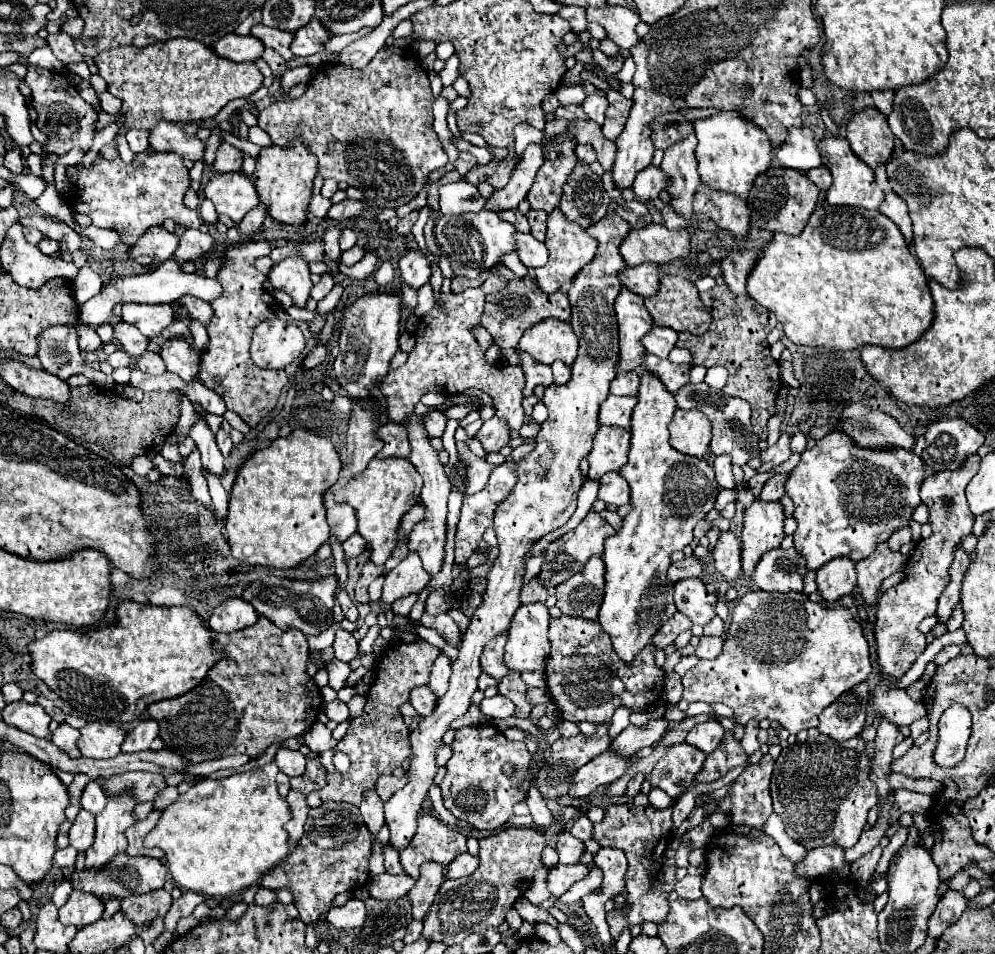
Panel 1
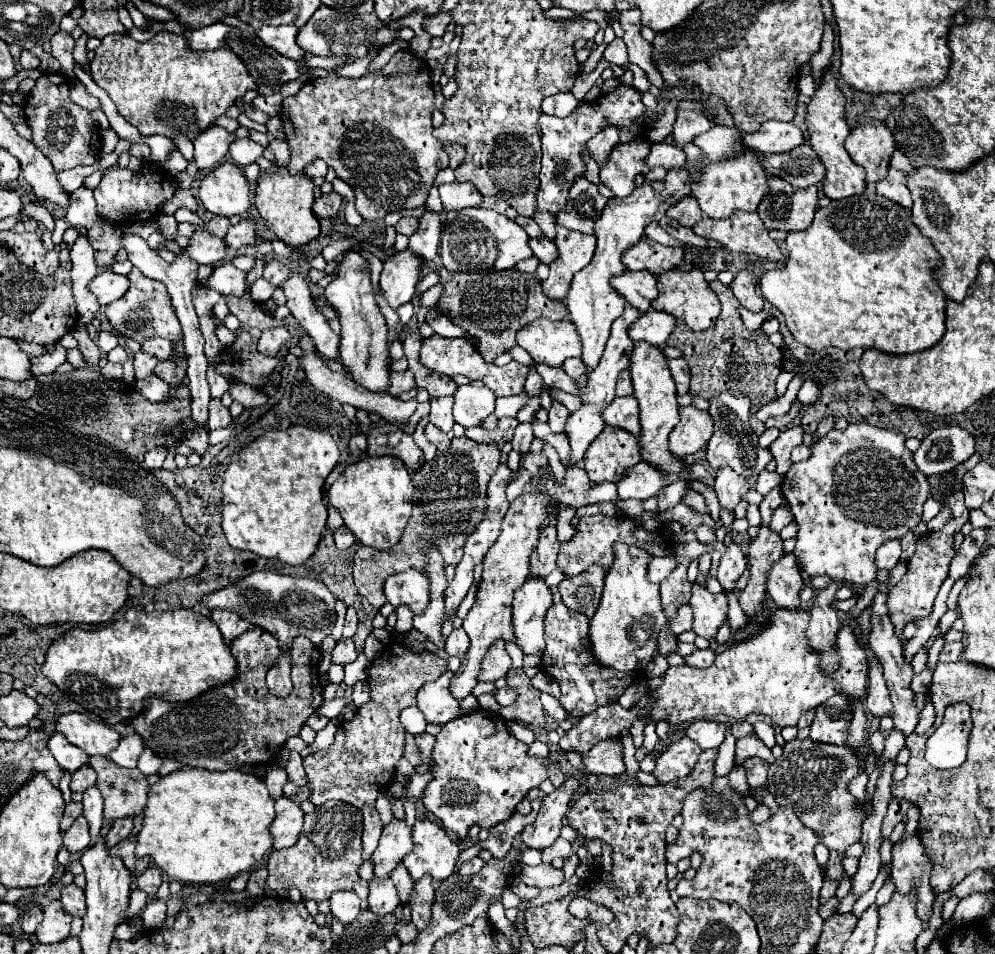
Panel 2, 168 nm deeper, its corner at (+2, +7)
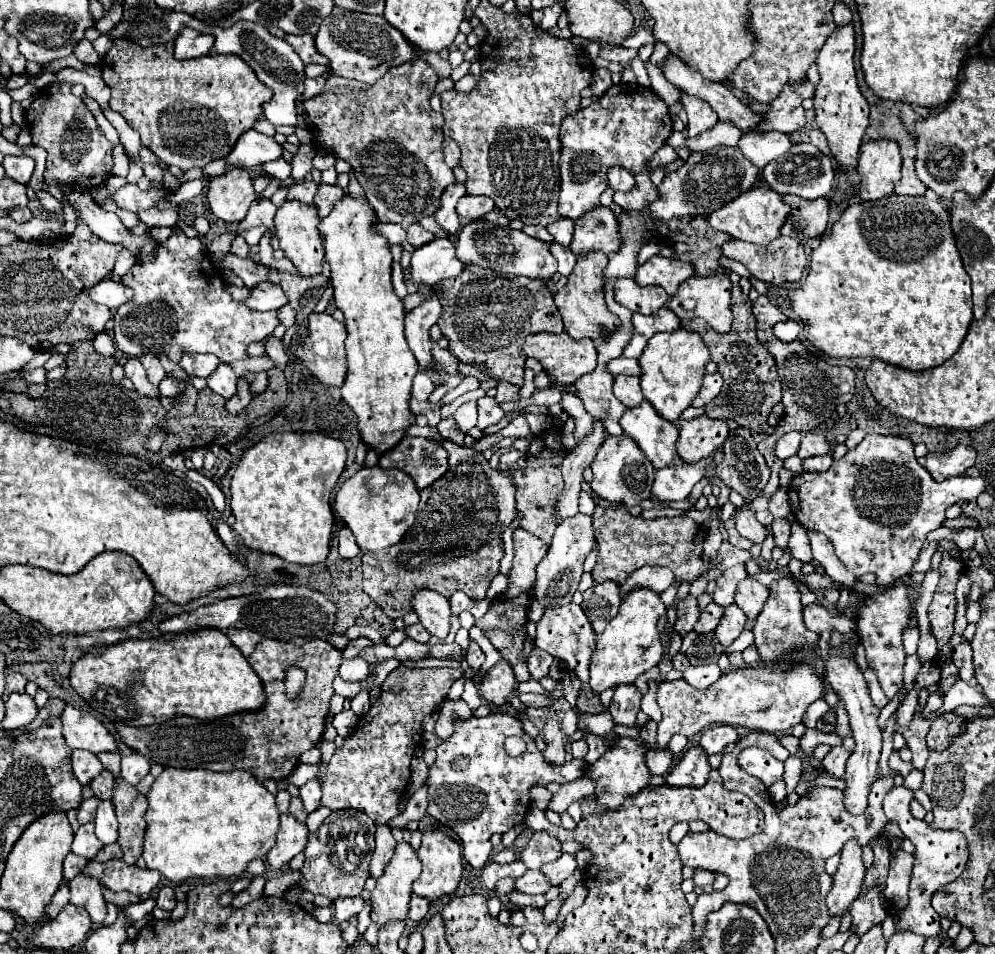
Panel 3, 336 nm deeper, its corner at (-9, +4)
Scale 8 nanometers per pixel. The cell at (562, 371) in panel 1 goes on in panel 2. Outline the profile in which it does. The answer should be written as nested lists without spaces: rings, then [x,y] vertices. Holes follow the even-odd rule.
[[[576,357],[576,359],[568,359],[566,363],[562,363],[562,369],[564,369],[564,373],[566,373],[568,377],[578,379],[578,375],[584,373],[584,363],[582,363],[580,357]]]

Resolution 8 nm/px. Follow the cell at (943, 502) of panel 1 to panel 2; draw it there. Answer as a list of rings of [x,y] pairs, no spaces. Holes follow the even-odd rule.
[[[956,469],[950,471],[950,479],[946,479],[944,475],[940,475],[940,487],[942,487],[942,493],[946,497],[946,507],[952,511],[952,519],[944,525],[944,529],[936,531],[936,533],[928,533],[924,537],[918,539],[916,543],[916,553],[908,559],[908,571],[906,575],[902,577],[902,581],[898,585],[894,585],[890,591],[888,591],[888,601],[886,601],[886,607],[888,607],[888,615],[890,615],[890,621],[894,625],[894,631],[900,639],[902,647],[907,644],[908,640],[903,638],[904,625],[916,617],[928,617],[930,611],[932,611],[932,603],[936,599],[936,593],[942,585],[942,581],[946,579],[948,575],[948,569],[950,569],[950,561],[954,557],[954,533],[960,531],[960,527],[968,521],[968,509],[964,505],[964,493],[962,493],[962,479],[956,477]]]

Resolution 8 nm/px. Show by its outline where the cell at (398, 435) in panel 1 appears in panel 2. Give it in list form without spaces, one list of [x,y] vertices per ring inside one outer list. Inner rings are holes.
[[[382,423],[370,429],[366,435],[368,439],[368,455],[380,457],[380,455],[394,455],[404,461],[406,467],[414,469],[422,461],[422,449],[414,443],[412,435],[408,435],[404,429]]]

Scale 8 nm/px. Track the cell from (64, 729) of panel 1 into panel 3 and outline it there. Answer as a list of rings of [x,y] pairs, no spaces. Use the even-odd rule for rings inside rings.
[[[73,750],[71,754],[73,760],[73,772],[77,776],[77,780],[81,784],[89,784],[93,778],[97,778],[103,770],[99,758],[91,752],[83,752],[83,750]]]

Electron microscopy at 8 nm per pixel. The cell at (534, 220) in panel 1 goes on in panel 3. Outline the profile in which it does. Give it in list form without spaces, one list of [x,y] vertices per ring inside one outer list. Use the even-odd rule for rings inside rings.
[[[561,218],[559,222],[551,224],[547,230],[549,230],[549,234],[553,236],[555,242],[559,242],[561,246],[569,246],[571,236],[573,236],[573,226],[575,226],[573,220],[569,220],[569,218]]]

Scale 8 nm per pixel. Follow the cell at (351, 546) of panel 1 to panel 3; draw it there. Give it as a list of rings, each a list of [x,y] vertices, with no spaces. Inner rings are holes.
[[[343,526],[343,528],[339,530],[337,542],[339,542],[339,554],[341,554],[341,558],[355,558],[355,556],[361,552],[359,546],[355,544],[355,538],[353,538],[351,530],[349,530],[347,526]]]

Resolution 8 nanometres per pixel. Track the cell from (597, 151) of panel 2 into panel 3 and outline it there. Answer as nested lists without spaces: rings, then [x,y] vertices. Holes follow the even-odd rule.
[[[613,166],[609,170],[609,188],[613,192],[629,192],[635,188],[633,174],[627,174],[627,170],[619,170],[619,166]]]

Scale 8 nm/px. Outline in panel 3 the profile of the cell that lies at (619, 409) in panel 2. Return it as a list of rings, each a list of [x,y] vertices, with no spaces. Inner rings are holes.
[[[643,400],[641,406],[635,406],[631,410],[627,410],[621,418],[621,428],[623,432],[633,438],[637,442],[637,446],[641,448],[641,452],[645,454],[645,458],[659,470],[659,468],[667,468],[667,466],[675,466],[675,464],[683,464],[683,458],[677,454],[677,438],[679,438],[679,428],[665,420],[657,410],[653,410],[651,402]]]

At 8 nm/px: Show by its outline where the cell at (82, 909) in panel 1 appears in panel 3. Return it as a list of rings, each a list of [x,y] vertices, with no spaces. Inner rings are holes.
[[[79,874],[73,880],[69,880],[69,888],[71,888],[71,902],[75,906],[83,906],[91,914],[91,920],[95,924],[101,924],[103,918],[107,916],[107,908],[99,882],[95,882],[95,878],[91,876]]]

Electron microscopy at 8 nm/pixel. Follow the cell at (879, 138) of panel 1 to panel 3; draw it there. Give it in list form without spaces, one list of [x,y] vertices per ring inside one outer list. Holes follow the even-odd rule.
[[[873,140],[861,144],[859,156],[861,182],[857,194],[861,200],[879,200],[893,194],[901,178],[901,154],[893,140]]]

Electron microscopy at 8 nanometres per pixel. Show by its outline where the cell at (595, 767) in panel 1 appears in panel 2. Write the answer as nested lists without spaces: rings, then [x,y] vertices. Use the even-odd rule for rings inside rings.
[[[568,775],[566,781],[556,791],[544,797],[536,821],[524,827],[522,831],[524,845],[534,847],[534,849],[544,849],[558,839],[560,829],[562,829],[562,819],[566,817],[570,809],[570,801],[580,785],[582,783],[576,775]]]

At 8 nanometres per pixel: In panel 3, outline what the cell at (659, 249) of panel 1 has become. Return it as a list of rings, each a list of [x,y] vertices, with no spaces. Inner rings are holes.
[[[653,256],[641,268],[637,268],[635,282],[639,286],[661,286],[669,296],[673,296],[679,284],[691,278],[693,274],[695,270],[693,266],[687,266],[687,262],[679,262],[675,258]]]

